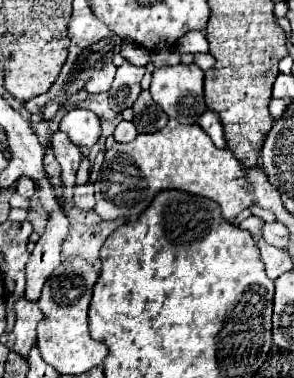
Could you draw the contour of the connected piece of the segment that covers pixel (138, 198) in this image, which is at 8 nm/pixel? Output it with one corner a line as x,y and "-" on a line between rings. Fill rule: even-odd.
172,121
156,133
142,133
130,143
114,143
114,147
106,151
102,169
96,179
96,207
94,209
102,219
126,217
128,221
134,221
146,209
146,205
150,205
154,195
162,189
180,189
180,191
208,197
222,207
222,217
226,221
234,219
240,211
244,211
246,207
254,203
252,185
240,161
234,157
234,153
230,153
230,149
214,147
214,143
208,139
206,131
202,131
200,125
180,125

